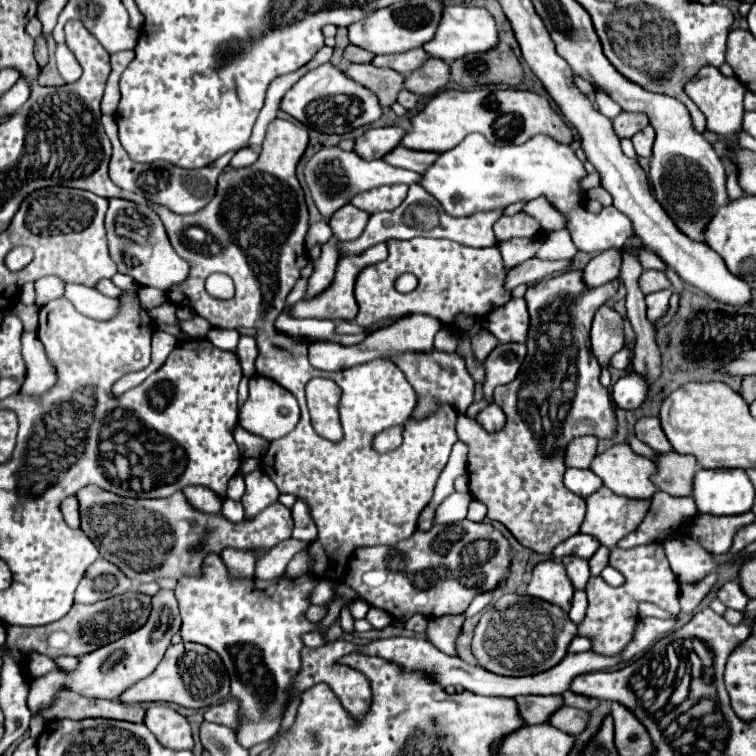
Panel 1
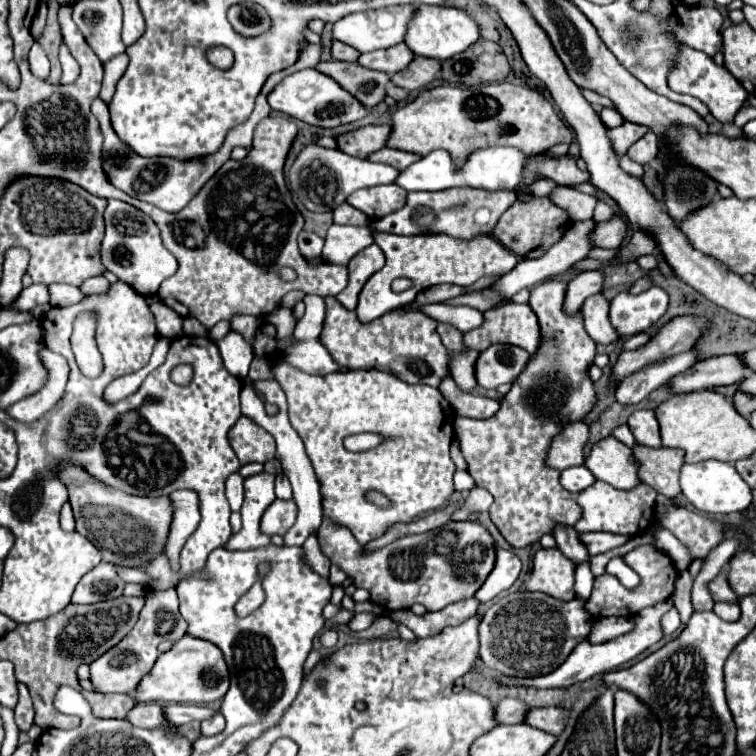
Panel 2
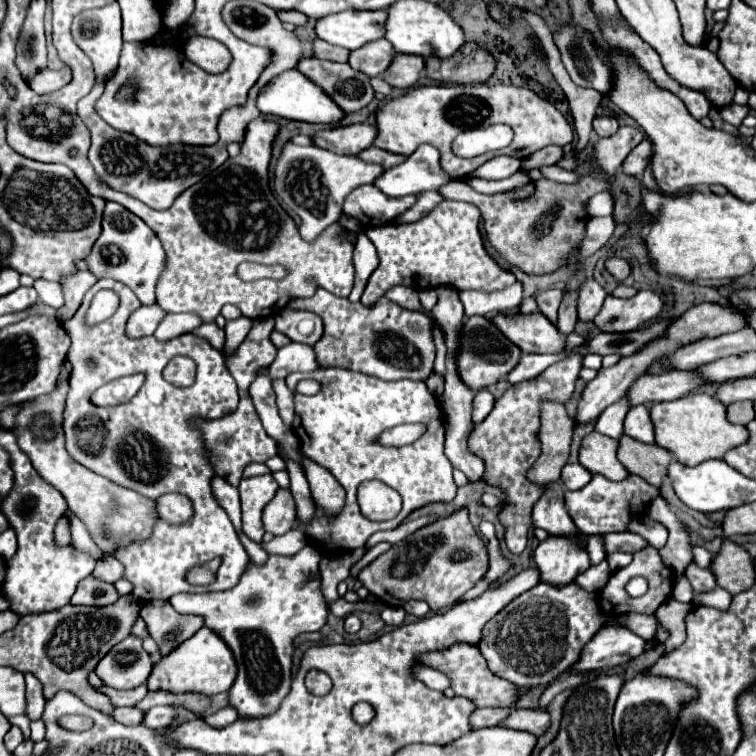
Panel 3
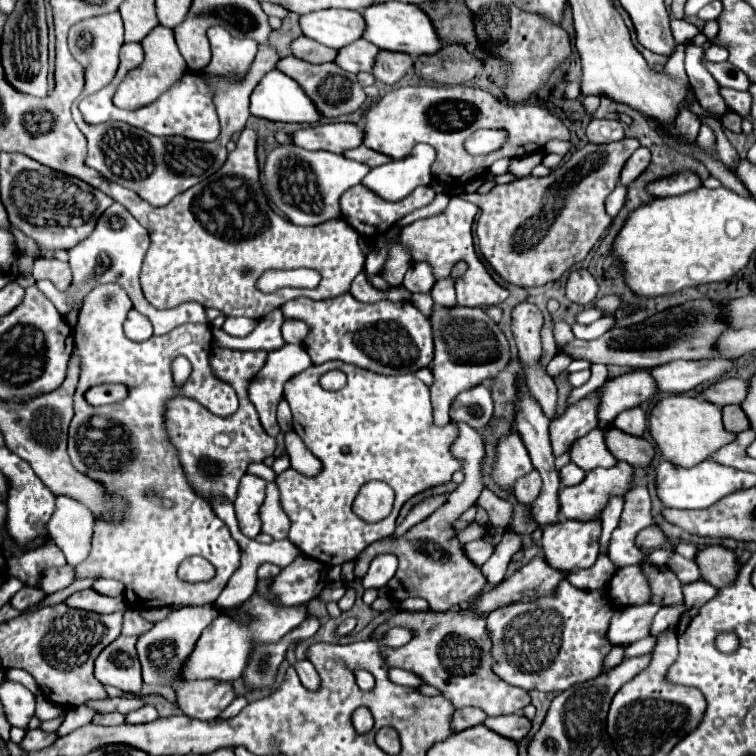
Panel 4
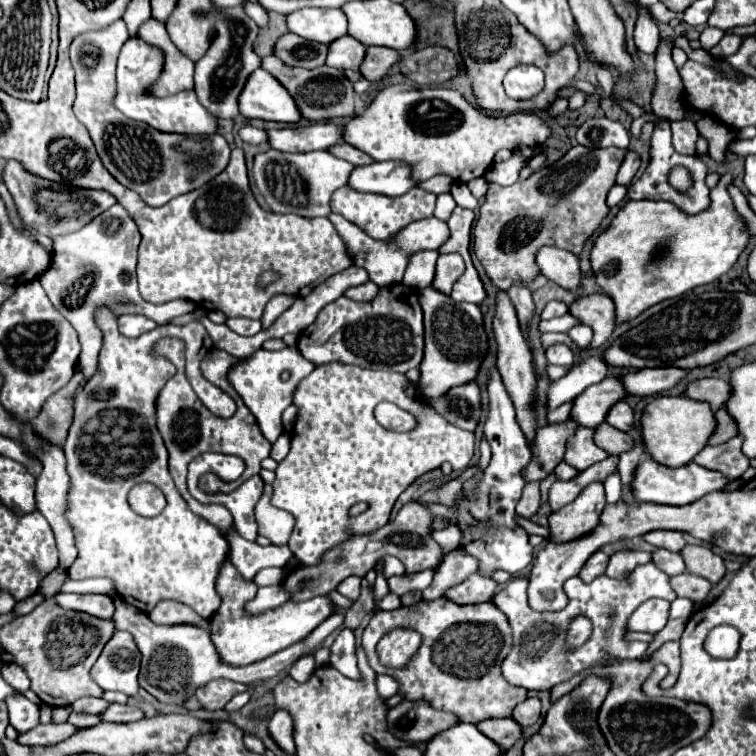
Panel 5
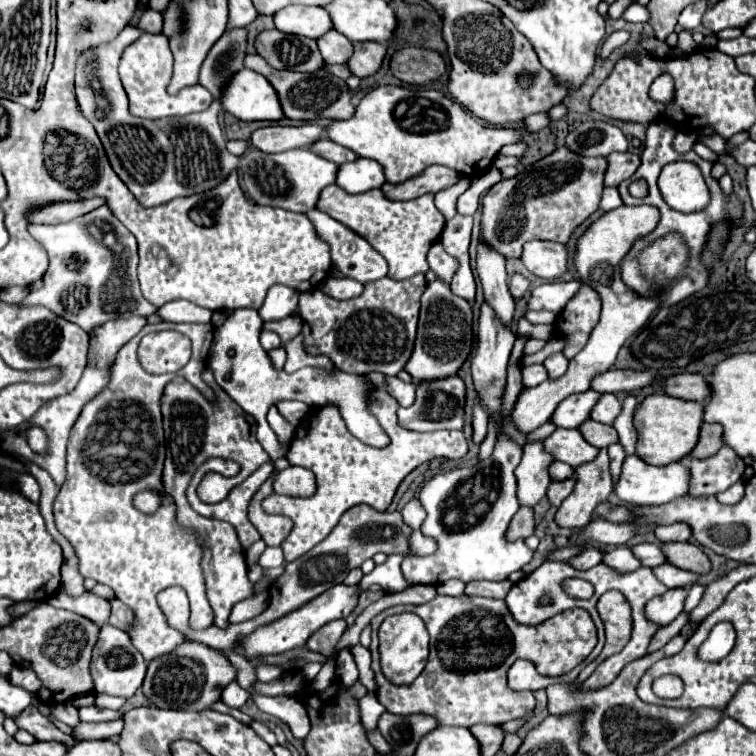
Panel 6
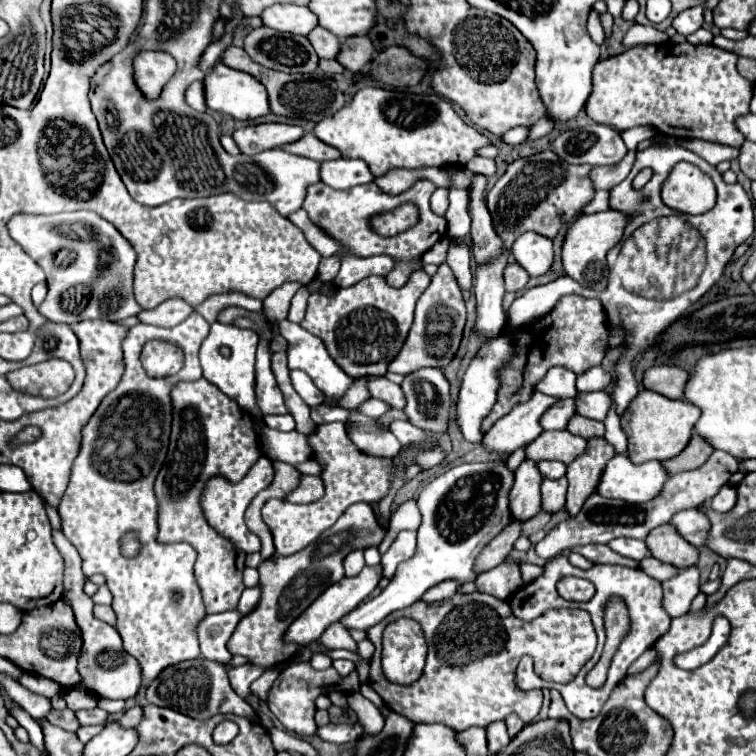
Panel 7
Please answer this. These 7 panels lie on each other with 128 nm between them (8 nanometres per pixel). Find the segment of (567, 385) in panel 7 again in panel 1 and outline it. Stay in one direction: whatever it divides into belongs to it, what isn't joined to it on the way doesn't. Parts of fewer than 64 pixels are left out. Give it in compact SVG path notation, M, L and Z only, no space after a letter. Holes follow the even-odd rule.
M606 248L598 256L594 256L584 268L584 282L588 286L602 286L620 274L622 250L620 248Z

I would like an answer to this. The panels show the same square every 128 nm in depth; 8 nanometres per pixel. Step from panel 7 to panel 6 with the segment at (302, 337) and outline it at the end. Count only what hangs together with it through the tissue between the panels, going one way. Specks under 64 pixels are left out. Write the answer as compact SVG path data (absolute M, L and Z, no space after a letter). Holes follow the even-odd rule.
M296 336L294 340L290 340L284 346L286 346L286 352L288 352L288 358L286 358L286 364L284 364L286 372L294 372L294 370L300 370L304 366L334 368L332 362L326 356L308 356L304 346L302 346L302 336Z

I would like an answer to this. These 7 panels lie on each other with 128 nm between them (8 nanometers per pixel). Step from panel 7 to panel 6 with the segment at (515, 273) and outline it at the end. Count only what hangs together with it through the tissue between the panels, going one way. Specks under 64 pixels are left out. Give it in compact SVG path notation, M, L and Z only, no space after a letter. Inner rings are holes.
M514 274L514 276L510 278L510 294L512 294L516 300L524 298L528 286L530 286L530 280L524 278L522 274Z

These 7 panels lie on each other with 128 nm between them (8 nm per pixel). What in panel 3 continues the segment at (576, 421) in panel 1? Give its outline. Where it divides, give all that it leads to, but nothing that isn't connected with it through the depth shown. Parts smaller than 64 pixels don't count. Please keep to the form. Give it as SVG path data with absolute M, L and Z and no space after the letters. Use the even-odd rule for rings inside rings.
M552 288L552 292L542 292L542 294L536 296L536 302L538 302L538 310L546 318L556 322L556 312L558 312L558 306L560 306L560 290ZM568 356L562 362L548 366L542 374L528 382L514 384L506 390L506 394L496 400L494 410L486 420L474 424L472 434L468 438L468 448L478 458L484 460L484 476L482 480L488 486L496 486L506 496L502 500L502 512L498 512L498 520L504 526L504 540L512 554L520 554L526 548L528 532L532 528L532 506L540 500L546 490L546 484L532 484L526 478L526 472L532 468L534 460L540 456L540 404L542 402L560 402L568 404L574 394L574 386L578 374L582 370L582 356Z

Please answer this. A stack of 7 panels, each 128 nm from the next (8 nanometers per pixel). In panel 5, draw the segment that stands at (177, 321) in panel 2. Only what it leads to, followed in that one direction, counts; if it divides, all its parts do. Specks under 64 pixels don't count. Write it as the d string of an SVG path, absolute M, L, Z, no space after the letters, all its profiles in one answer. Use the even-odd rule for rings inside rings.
M128 314L128 316L120 316L118 326L124 336L140 336L144 332L154 330L156 322L152 322L146 316L140 316L140 314Z

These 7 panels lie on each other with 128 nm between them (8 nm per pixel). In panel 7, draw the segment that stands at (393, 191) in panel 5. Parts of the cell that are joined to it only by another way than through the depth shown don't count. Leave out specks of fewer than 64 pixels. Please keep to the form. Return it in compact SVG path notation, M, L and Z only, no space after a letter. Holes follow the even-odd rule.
M340 158L322 162L320 178L334 190L348 190L374 180L368 164L360 158Z

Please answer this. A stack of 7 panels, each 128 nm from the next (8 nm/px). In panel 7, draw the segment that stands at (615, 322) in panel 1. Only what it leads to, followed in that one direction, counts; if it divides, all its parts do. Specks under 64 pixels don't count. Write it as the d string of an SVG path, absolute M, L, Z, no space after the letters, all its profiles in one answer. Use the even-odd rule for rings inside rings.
M536 232L522 234L512 246L512 254L514 254L516 262L530 276L542 276L542 274L550 272L550 268L554 264L552 240L536 234Z

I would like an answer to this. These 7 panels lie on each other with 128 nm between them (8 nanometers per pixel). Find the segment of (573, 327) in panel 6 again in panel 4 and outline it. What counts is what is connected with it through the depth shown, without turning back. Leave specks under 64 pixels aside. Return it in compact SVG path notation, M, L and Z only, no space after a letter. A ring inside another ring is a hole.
M608 294L608 296L600 298L594 306L596 306L596 308L600 308L600 310L604 310L604 316L612 316L612 314L614 314L614 310L616 310L620 304L622 304L620 296L616 296L616 294Z

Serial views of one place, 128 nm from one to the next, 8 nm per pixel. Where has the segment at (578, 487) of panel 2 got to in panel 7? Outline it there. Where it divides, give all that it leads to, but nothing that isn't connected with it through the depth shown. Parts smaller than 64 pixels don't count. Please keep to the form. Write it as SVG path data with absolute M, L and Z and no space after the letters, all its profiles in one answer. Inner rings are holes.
M544 460L544 462L538 462L538 468L540 468L544 478L558 480L558 478L562 478L566 474L568 466L564 462L548 462L548 460Z

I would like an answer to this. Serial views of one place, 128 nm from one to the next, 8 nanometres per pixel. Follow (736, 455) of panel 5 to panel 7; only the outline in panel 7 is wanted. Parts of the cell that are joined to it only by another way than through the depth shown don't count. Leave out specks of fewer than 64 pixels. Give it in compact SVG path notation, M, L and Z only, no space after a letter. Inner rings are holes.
M714 450L714 454L708 458L706 464L702 464L696 470L686 470L686 472L674 474L666 482L662 494L644 504L628 504L624 500L612 500L612 498L604 498L600 494L592 494L586 500L586 504L578 516L560 522L552 532L546 534L546 538L542 542L536 544L536 554L542 556L544 560L550 560L558 552L574 548L574 546L582 546L582 544L608 544L614 538L644 540L650 534L650 530L658 528L660 524L670 522L670 518L676 512L696 508L696 506L712 500L718 494L718 490L728 484L732 474L738 472L738 464L740 462L734 456L728 456L728 452Z

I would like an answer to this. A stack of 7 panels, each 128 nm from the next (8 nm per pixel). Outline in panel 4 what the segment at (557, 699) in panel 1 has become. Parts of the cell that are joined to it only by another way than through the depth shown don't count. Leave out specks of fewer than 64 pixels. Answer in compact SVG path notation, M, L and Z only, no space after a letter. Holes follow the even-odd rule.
M460 708L454 714L452 724L460 732L460 730L466 730L466 728L472 728L472 726L482 724L486 718L488 718L488 714L484 710L480 710L480 708Z

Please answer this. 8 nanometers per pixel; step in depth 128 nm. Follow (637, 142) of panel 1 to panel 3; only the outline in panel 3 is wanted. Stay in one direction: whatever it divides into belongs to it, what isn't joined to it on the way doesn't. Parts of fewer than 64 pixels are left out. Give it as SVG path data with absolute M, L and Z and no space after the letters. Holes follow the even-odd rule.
M644 138L624 160L622 168L626 174L630 176L638 176L646 170L646 166L650 164L650 156L652 156L652 142L648 138Z

